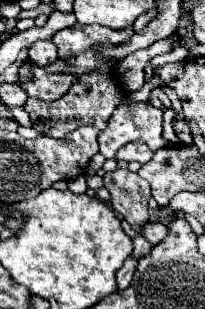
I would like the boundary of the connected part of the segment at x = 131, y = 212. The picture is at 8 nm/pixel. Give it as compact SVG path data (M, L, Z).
M117 168L111 172L111 180L105 180L105 188L111 194L113 210L119 212L133 226L133 230L139 232L141 226L149 220L149 182L127 168Z

